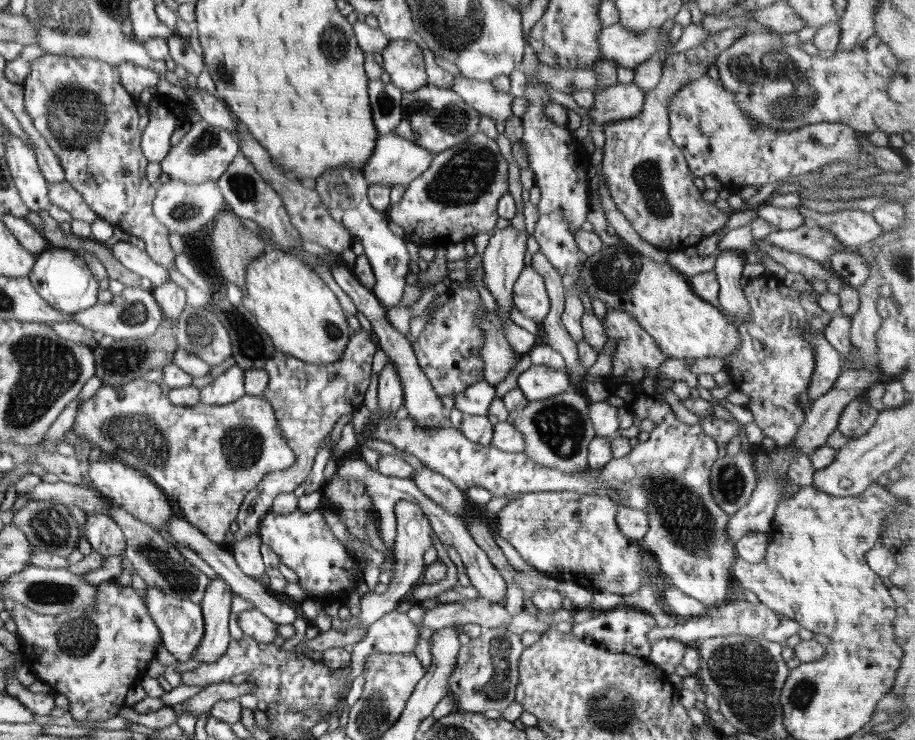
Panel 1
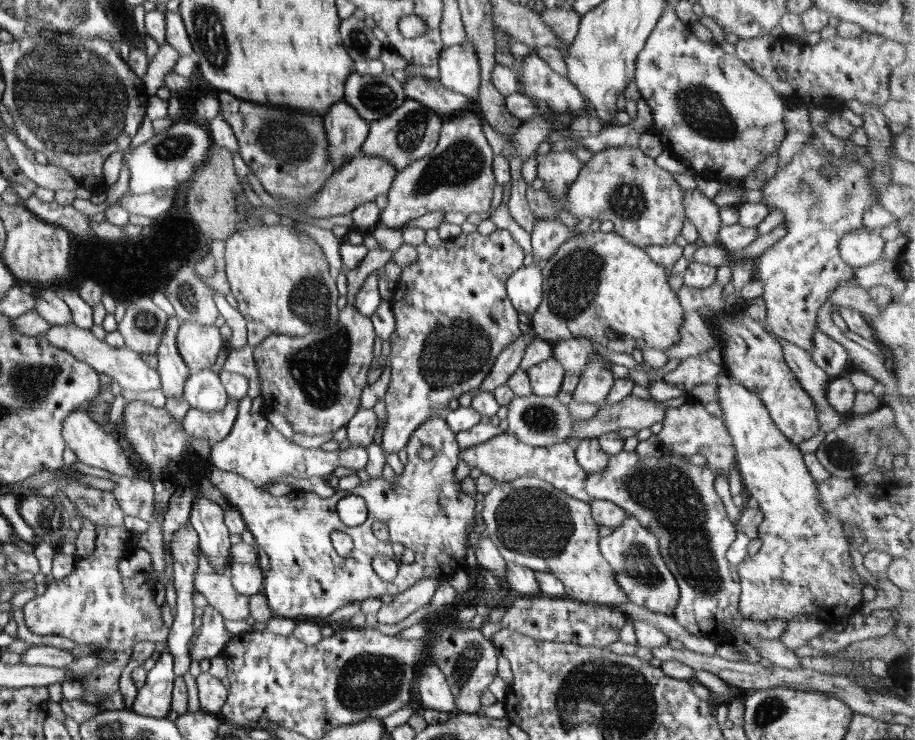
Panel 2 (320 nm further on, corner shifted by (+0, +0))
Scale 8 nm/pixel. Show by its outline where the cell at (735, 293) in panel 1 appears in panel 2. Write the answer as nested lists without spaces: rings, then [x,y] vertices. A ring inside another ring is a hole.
[[[696,188],[684,190],[683,194],[684,213],[686,213],[686,219],[697,228],[699,243],[723,247],[717,237],[722,227],[718,206]]]

